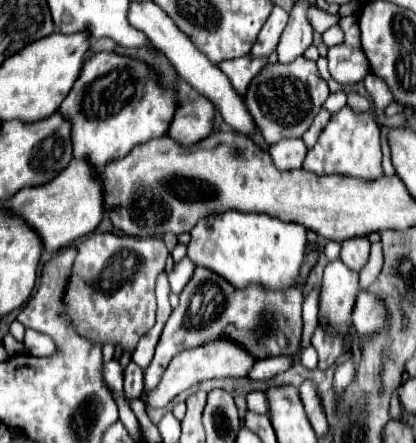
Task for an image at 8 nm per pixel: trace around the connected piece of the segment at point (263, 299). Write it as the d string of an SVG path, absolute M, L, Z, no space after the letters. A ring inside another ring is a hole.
M307 242L305 250L305 262L301 266L299 278L295 286L287 290L267 290L259 284L249 284L247 288L235 288L225 278L215 274L209 268L197 266L193 272L193 278L181 292L179 306L171 312L161 340L157 344L155 356L145 370L145 388L153 390L159 384L159 378L171 358L185 348L197 348L201 344L207 344L217 338L229 338L231 342L239 344L243 350L247 350L255 360L273 358L273 356L293 356L301 346L301 334L303 334L303 320L301 320L301 306L303 306L303 290L307 284L307 278L311 270L315 268L319 260L319 244ZM193 296L203 296L203 304L199 312L201 316L191 316L191 300Z

